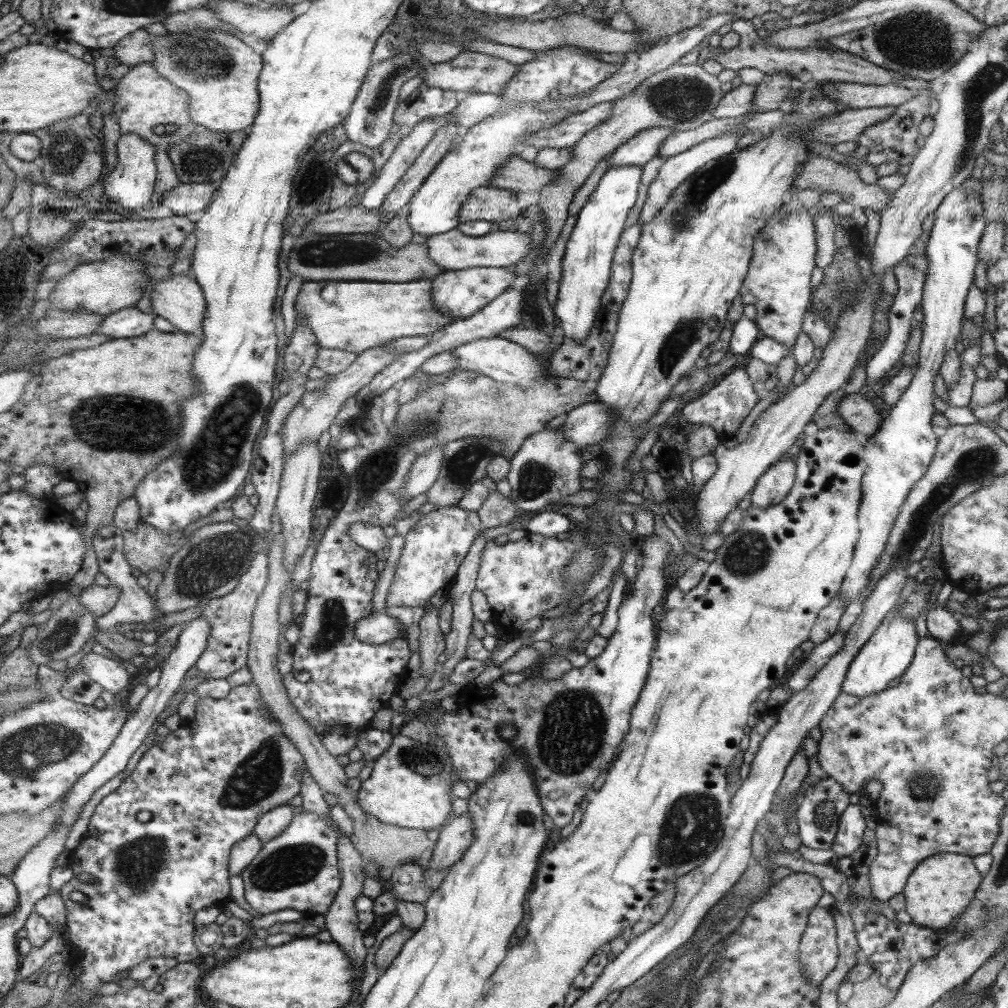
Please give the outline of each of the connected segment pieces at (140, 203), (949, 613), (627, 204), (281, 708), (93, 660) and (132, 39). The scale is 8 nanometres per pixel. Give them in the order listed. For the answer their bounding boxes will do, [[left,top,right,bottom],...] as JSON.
[[104,134,157,213],[926,604,961,646],[554,165,642,343],[246,534,369,822],[80,651,131,695],[115,29,154,67]]

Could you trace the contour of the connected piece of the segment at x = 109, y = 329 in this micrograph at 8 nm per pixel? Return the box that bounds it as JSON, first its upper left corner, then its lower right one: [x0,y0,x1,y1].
[97,306,157,339]

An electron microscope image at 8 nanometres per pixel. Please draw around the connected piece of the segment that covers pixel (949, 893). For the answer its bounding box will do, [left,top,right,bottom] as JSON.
[902,853,982,929]

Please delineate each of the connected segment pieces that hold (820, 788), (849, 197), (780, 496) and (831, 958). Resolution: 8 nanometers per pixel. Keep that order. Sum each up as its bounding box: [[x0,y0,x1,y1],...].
[[795,777,850,850],[794,151,891,214],[751,457,796,508],[800,907,838,988]]

